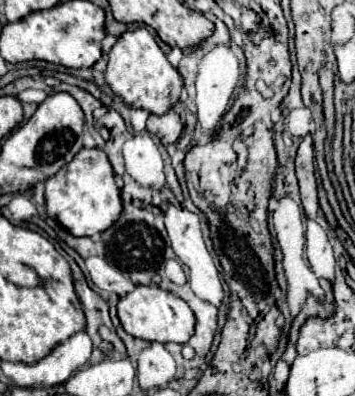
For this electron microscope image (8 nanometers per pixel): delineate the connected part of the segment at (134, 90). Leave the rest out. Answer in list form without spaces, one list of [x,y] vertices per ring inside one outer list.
[[[143,26],[119,36],[117,44],[109,52],[105,80],[109,88],[123,98],[123,102],[133,108],[149,110],[151,114],[165,114],[179,100],[183,90],[181,74],[167,62],[159,44]]]

